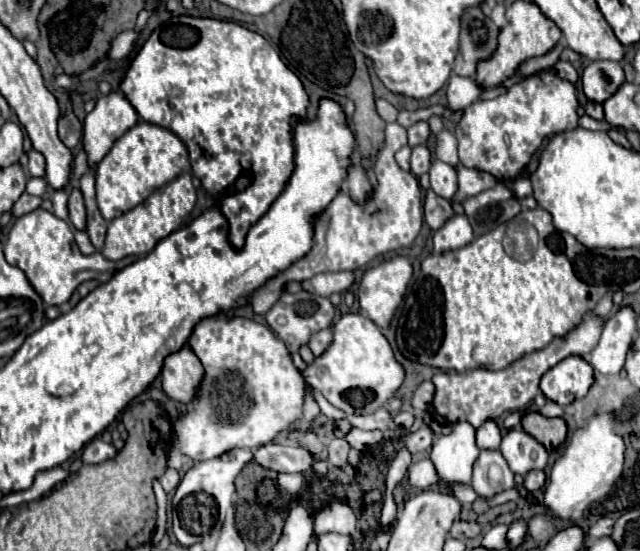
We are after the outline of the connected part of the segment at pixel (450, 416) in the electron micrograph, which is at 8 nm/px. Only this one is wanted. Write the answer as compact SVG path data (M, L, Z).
M589 311L583 317L583 321L577 327L573 327L565 337L555 337L547 347L519 357L515 363L511 363L505 369L499 369L499 371L475 369L475 371L465 371L465 373L439 371L439 373L435 373L431 379L435 385L431 413L435 417L443 417L447 423L469 421L477 429L479 425L483 425L483 421L489 421L491 417L495 417L495 421L497 421L507 411L519 411L519 409L525 411L527 405L533 401L533 397L539 393L541 377L569 355L587 357L593 351L593 347L597 345L603 325L605 325L605 319L595 315L593 311Z

